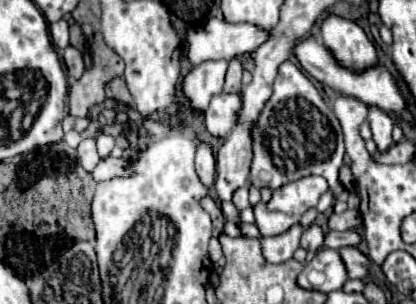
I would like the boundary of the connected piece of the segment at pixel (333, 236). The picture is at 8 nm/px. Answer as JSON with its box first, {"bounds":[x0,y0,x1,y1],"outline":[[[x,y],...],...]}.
{"bounds":[325,229,361,249],"outline":[[[329,229],[325,233],[325,247],[331,247],[331,249],[341,249],[347,245],[357,247],[359,241],[361,241],[361,237],[355,231],[331,231]]]}

